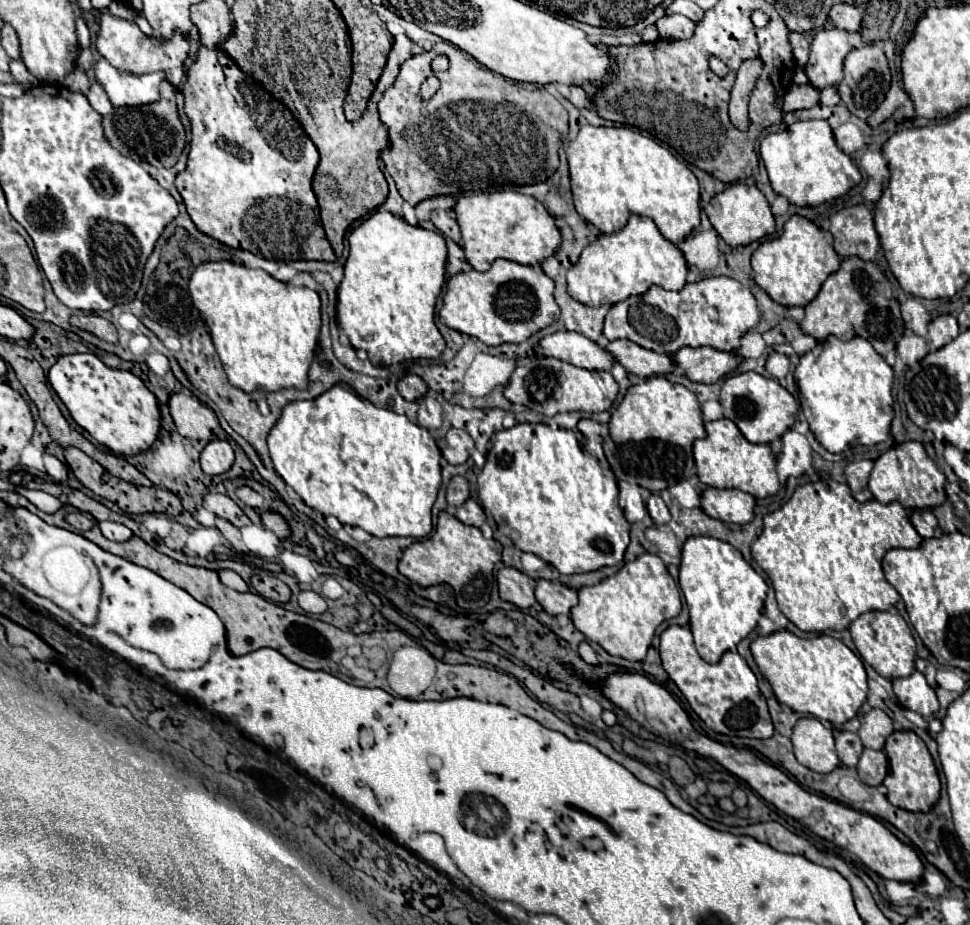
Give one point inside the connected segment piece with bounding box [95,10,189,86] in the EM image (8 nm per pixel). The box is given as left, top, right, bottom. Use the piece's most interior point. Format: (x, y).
(121, 42)

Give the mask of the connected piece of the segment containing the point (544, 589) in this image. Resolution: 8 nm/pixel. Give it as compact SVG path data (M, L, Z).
M539 580L535 588L535 596L537 602L543 606L543 610L551 616L569 614L571 608L577 604L577 590L567 588L561 582Z

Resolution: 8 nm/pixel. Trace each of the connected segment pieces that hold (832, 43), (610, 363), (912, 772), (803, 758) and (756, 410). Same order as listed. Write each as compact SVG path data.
M839 28L819 30L815 34L809 62L805 64L809 82L815 88L823 90L827 86L837 86L843 80L843 60L853 50L849 38L851 34Z
M555 332L545 336L535 346L535 354L565 360L585 370L611 370L617 364L609 350L575 332Z
M909 730L893 732L885 742L885 754L889 758L889 774L883 784L887 786L889 802L909 812L931 810L931 806L939 800L939 776L925 742Z
M817 718L797 720L793 728L793 748L797 760L819 774L829 774L839 766L833 734Z
M743 372L729 376L719 394L719 402L725 410L725 416L737 424L741 434L753 444L771 444L781 434L785 434L797 418L799 404L795 398L773 378L765 378L757 372Z

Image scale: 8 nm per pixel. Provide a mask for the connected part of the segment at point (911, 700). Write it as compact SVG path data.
M917 670L907 678L895 678L893 690L903 706L919 712L925 718L931 718L939 710L935 690L927 684L925 676Z

